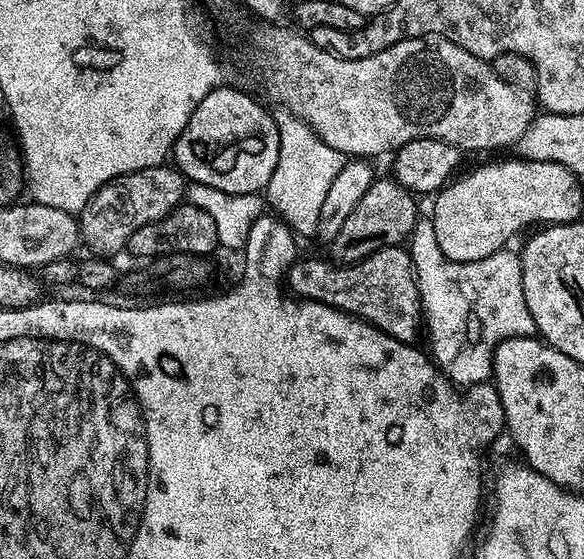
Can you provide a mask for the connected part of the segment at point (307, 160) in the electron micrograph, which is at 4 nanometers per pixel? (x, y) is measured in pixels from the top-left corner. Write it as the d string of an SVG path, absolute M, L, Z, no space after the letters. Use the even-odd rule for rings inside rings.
M280 108L274 114L273 123L280 139L279 165L267 183L265 201L288 226L291 225L303 237L314 238L321 217L321 202L329 192L329 186L337 171L341 171L345 155L318 137L307 124L288 109Z

